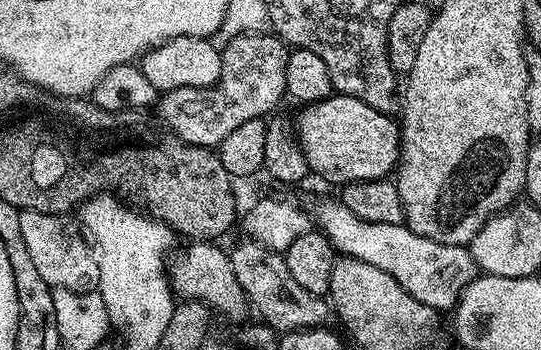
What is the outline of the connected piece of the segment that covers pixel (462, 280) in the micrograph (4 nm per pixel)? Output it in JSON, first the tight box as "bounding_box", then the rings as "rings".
{"bounding_box":[314,201,478,313],"rings":[[[339,201],[322,204],[316,215],[314,211],[314,219],[320,222],[317,223],[319,230],[324,232],[341,256],[349,255],[390,273],[390,277],[394,277],[394,281],[398,281],[414,301],[422,301],[422,305],[430,305],[438,313],[455,308],[466,285],[470,285],[478,274],[476,262],[467,246],[430,241],[430,237],[414,234],[403,222],[362,221],[362,217],[354,217],[354,213]]]}

